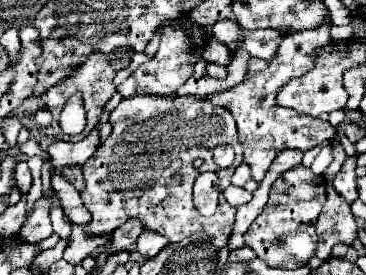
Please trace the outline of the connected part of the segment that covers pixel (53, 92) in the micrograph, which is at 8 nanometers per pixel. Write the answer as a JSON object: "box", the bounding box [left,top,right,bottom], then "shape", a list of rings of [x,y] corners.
{"box":[46,48,132,124],"shape":[[[122,48],[122,60],[120,62],[110,62],[110,54],[92,54],[92,56],[88,56],[88,60],[84,62],[84,66],[80,66],[76,72],[72,72],[72,76],[68,76],[68,80],[62,80],[60,84],[52,86],[46,92],[46,108],[58,120],[60,112],[62,112],[62,106],[66,104],[66,100],[72,94],[76,94],[76,92],[82,92],[84,94],[84,108],[86,108],[86,114],[88,114],[88,124],[94,124],[94,122],[98,124],[106,102],[114,94],[114,82],[112,80],[116,76],[116,72],[128,68],[128,64],[130,64],[130,52],[132,52],[130,48]]]}

